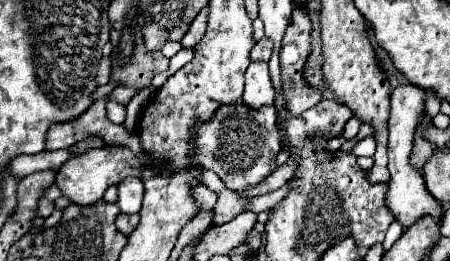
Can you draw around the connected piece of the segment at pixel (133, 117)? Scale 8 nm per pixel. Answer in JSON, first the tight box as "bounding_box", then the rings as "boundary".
{"bounding_box":[123,88,153,132],"boundary":[[[145,88],[145,90],[141,90],[139,94],[135,94],[135,96],[129,100],[129,104],[125,106],[127,118],[125,118],[123,126],[125,126],[129,132],[135,132],[137,122],[139,122],[139,116],[141,116],[141,112],[143,112],[147,100],[151,100],[151,94],[153,94],[151,88]]]}

